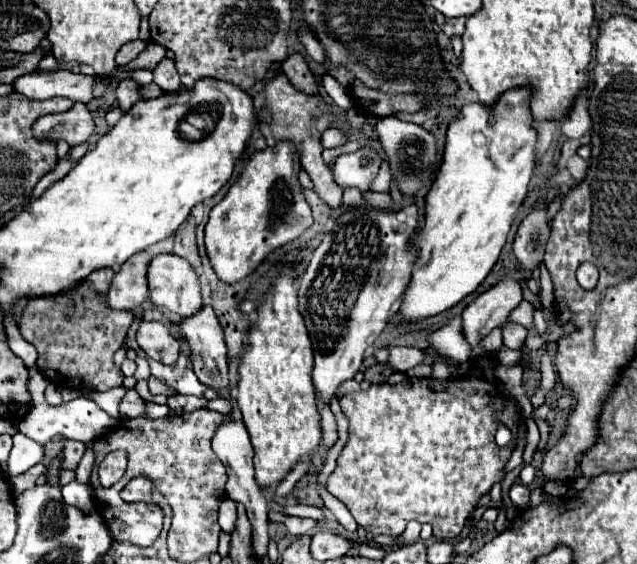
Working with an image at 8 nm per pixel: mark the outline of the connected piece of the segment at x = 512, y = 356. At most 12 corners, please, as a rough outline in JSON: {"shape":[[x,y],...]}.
{"shape":[[507,346],[497,350],[497,360],[505,366],[515,366],[519,350]]}

